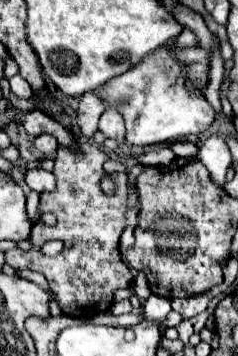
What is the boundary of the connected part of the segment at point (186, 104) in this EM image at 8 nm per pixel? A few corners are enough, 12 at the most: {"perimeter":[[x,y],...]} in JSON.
{"perimeter":[[171,41],[97,89],[129,145],[209,129],[211,51]]}

